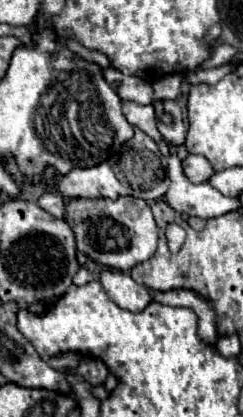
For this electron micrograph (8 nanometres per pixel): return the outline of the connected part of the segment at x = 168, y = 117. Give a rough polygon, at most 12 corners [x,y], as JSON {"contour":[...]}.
{"contour":[[175,100],[155,102],[161,136],[185,144],[187,128]]}

